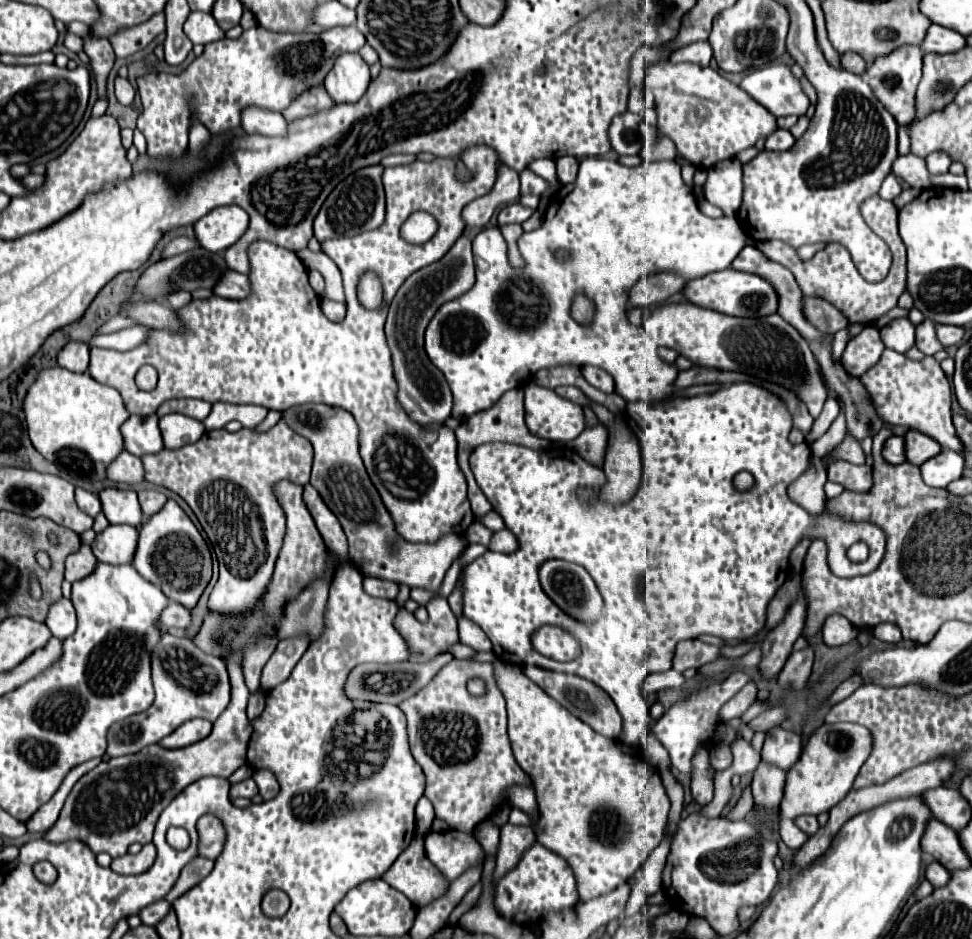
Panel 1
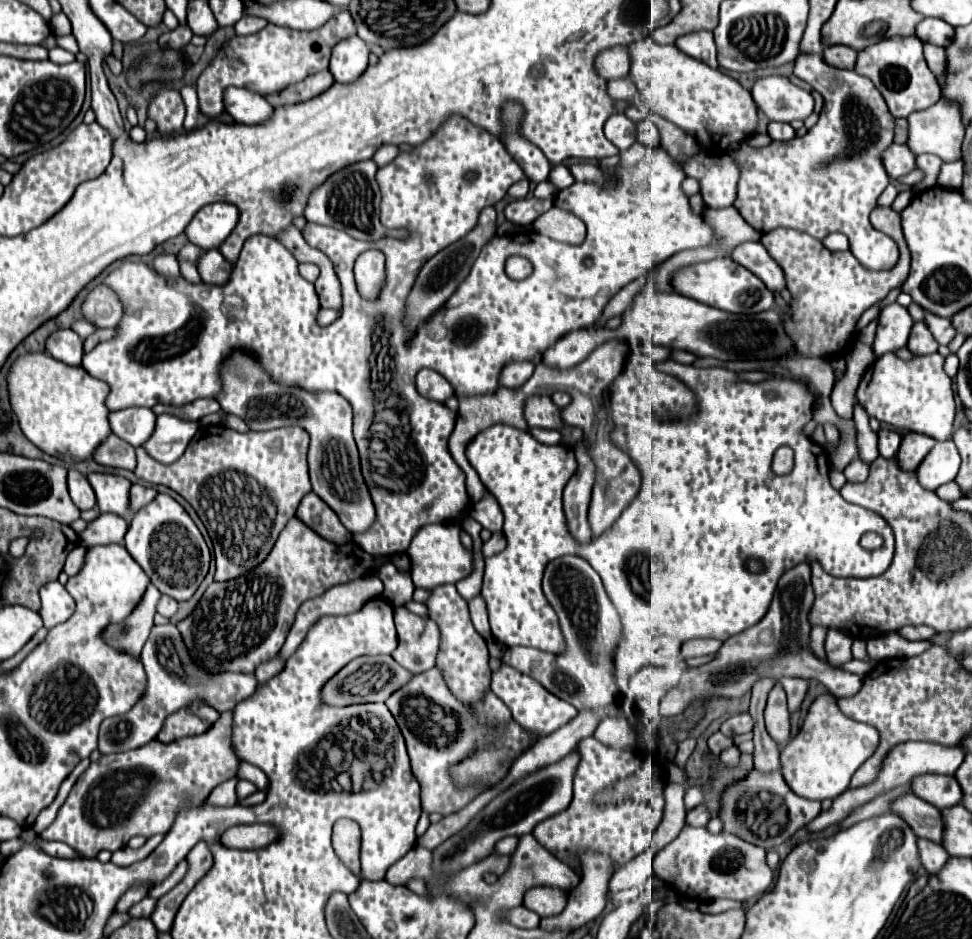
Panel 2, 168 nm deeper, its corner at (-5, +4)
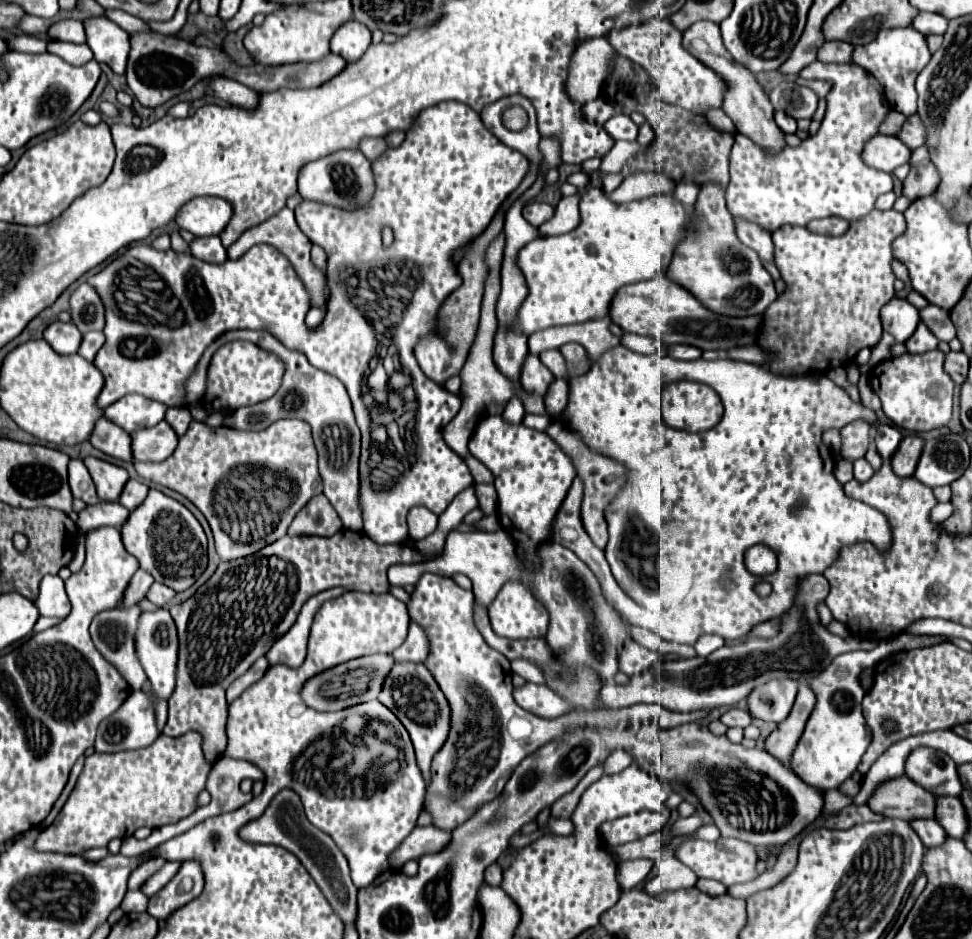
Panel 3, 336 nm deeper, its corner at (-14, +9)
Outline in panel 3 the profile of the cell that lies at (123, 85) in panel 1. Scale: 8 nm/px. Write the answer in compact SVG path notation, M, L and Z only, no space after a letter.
M91 17L83 21L87 45L91 47L95 59L107 63L117 75L125 73L129 55L129 35L119 25L107 17Z

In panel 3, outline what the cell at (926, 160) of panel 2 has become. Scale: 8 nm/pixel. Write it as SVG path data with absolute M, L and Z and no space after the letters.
M925 147L913 149L909 165L911 171L903 181L903 195L909 201L917 201L921 197L933 195L935 187L939 185L939 175L935 175L935 165L927 157L927 149Z

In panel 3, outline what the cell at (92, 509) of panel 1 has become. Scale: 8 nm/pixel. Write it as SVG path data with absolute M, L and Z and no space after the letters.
M71 459L69 461L69 487L73 497L81 499L87 505L95 505L99 503L93 479L85 467L85 463L81 459Z

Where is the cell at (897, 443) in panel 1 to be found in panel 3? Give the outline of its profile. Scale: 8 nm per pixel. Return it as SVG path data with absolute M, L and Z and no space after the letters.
M879 425L877 427L875 447L877 447L877 453L881 455L881 459L891 459L899 441L901 441L901 433L897 427L893 427L893 425Z

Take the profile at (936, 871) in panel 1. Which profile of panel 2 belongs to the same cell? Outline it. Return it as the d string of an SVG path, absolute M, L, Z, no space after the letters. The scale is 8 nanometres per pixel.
M918 840L918 848L922 866L928 870L928 874L938 874L948 860L948 852L944 848L938 848L938 844L930 844L928 840Z

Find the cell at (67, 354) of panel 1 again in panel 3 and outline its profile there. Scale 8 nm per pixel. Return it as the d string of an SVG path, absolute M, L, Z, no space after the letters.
M53 321L45 331L43 331L43 339L61 355L71 355L77 353L79 343L81 343L81 333L79 329L75 329L73 323L61 323L61 321Z

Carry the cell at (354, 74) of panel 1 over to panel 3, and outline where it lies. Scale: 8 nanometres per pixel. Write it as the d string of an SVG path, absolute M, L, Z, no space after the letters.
M355 19L343 23L331 37L331 53L341 55L347 63L359 59L369 45L371 45L371 31Z

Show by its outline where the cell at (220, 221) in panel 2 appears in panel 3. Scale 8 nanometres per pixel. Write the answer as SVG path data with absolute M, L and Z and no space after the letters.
M195 197L187 201L177 217L175 223L181 229L191 231L195 237L205 235L219 235L231 219L231 205L219 197Z

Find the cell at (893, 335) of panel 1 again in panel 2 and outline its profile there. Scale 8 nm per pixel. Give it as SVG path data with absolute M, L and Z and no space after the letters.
M890 304L880 312L880 324L876 330L876 340L872 344L876 356L886 352L896 352L898 348L908 344L908 336L912 330L912 316L900 304Z

